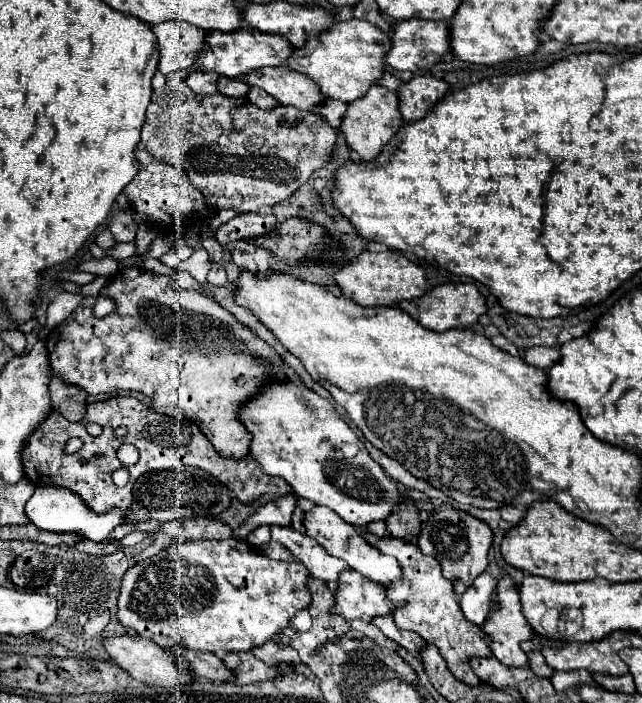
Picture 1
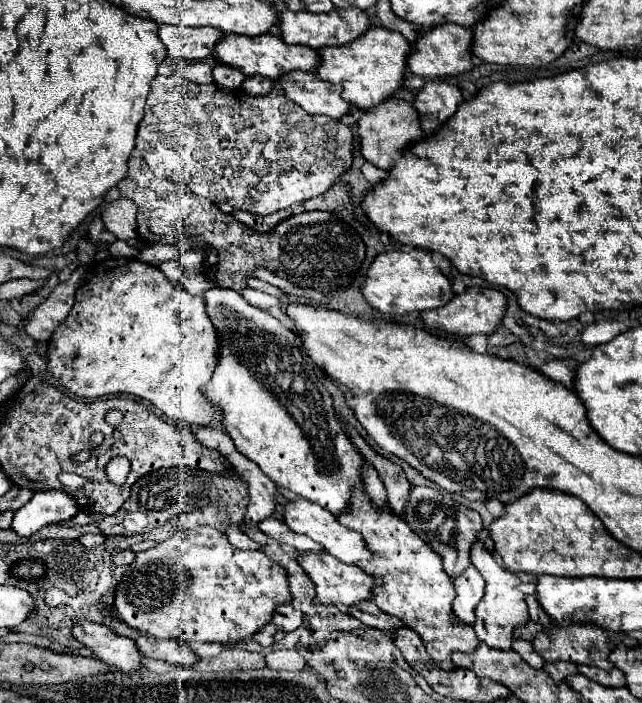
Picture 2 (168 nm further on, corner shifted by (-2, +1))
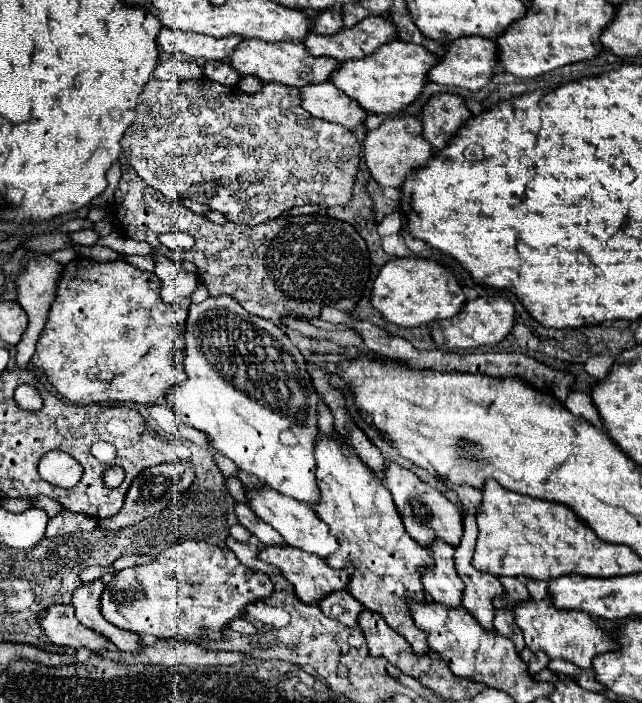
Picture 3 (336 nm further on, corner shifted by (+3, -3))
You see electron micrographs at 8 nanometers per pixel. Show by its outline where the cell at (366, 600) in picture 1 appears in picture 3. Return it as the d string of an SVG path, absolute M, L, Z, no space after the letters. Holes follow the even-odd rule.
M269 546L269 548L263 548L259 558L263 562L269 562L269 564L277 566L281 570L281 574L295 586L297 596L305 604L317 604L319 600L323 600L323 596L329 596L335 590L347 588L347 584L351 580L351 574L347 570L335 570L323 558L319 558L315 554L309 554L309 552L303 552L299 548L291 548L291 546Z

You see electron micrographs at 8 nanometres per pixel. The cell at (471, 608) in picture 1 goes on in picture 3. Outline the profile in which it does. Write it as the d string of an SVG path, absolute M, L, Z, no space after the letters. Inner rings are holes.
M437 540L433 544L433 558L435 558L435 568L423 572L423 586L425 592L445 608L461 608L463 600L463 580L459 580L455 572L455 562L453 554L455 548Z

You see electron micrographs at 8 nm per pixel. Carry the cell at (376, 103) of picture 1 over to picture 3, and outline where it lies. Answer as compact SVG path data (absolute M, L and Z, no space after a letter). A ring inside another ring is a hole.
M409 114L387 118L379 128L369 130L363 140L363 160L365 160L371 176L381 186L401 188L407 174L415 166L425 164L429 160L429 156L433 156L433 148L421 136L421 120L417 116L409 116Z

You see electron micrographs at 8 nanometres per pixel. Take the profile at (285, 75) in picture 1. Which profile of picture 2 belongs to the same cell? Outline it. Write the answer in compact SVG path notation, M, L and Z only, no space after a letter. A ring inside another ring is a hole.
M290 72L288 76L280 76L278 82L282 84L286 96L296 102L300 108L304 108L308 114L324 114L330 118L340 120L350 112L350 104L342 98L342 88L338 84L330 84L320 80L314 72Z

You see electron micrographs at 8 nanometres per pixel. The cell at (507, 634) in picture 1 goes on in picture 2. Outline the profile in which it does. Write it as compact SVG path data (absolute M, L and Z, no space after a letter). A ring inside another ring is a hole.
M476 540L472 544L472 566L476 566L476 570L482 574L484 582L486 582L486 592L484 598L480 600L480 604L476 606L476 622L474 622L474 632L478 636L478 640L486 640L486 644L490 648L500 648L504 652L510 650L512 644L512 630L518 624L524 624L528 620L528 608L524 602L524 594L520 590L520 578L514 572L508 572L504 566L500 566L494 556L486 550L486 546Z

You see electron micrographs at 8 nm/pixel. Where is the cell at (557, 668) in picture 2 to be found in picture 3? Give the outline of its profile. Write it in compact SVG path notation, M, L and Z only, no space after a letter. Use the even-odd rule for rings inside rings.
M525 647L520 653L520 657L526 661L529 672L537 672L547 667L549 658L544 652L533 653Z

